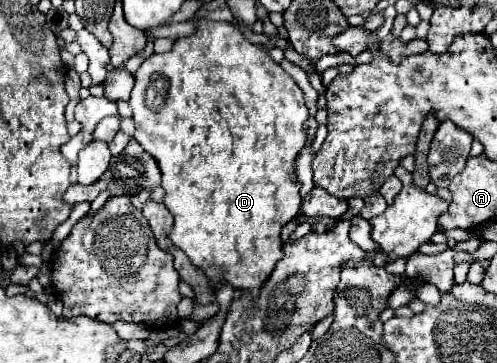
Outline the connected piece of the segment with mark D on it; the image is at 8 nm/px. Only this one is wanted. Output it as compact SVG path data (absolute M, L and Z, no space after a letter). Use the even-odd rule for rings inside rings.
M199 19L197 21L197 31L191 37L177 37L169 53L153 53L151 57L147 57L143 61L143 65L135 73L135 87L131 91L129 105L133 109L133 121L135 121L133 139L139 141L139 145L143 145L143 149L149 155L155 157L155 161L161 169L161 177L163 177L161 187L165 189L163 205L175 217L175 225L169 231L169 239L179 249L185 249L185 253L193 261L193 265L201 267L207 273L207 277L211 279L213 289L217 289L219 281L225 281L225 283L231 281L233 287L247 289L247 291L253 293L253 297L259 295L259 287L269 277L275 263L283 257L281 227L287 221L295 219L299 209L301 209L301 197L299 197L301 183L293 173L293 159L305 147L303 123L309 117L309 109L305 105L305 97L303 97L303 91L299 89L299 85L293 81L293 77L289 73L283 71L283 67L277 61L271 59L269 49L265 45L251 43L241 33L239 27L235 27L231 23L225 23L225 21L211 21L211 19L203 21L203 19Z

